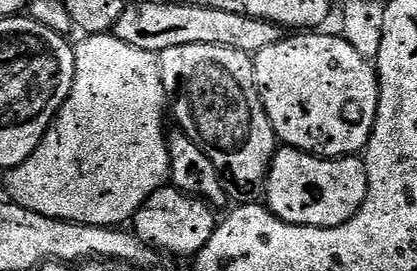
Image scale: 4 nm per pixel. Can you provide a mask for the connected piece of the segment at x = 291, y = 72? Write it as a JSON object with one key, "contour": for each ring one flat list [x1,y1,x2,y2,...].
{"contour":[[294,32,253,55,254,82,275,135,287,147,317,154,319,158,345,158,365,151,378,111,378,75,371,59,360,56,346,39,326,32]]}

